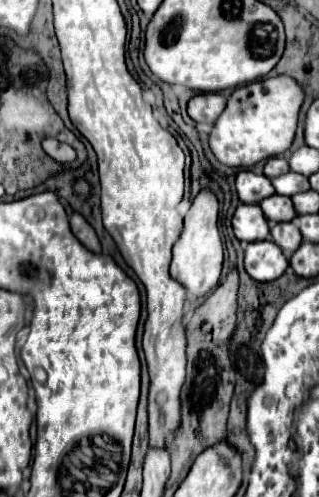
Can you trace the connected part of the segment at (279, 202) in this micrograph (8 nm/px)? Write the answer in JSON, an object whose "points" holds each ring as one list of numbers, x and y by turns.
{"points":[[271,195,271,197,263,199,259,205,269,221,291,221,297,215,291,205,291,197]]}

